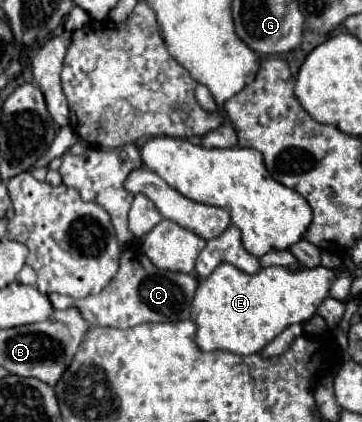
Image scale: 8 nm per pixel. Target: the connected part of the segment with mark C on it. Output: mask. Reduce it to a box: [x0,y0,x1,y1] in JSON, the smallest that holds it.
[50,255,198,329]

